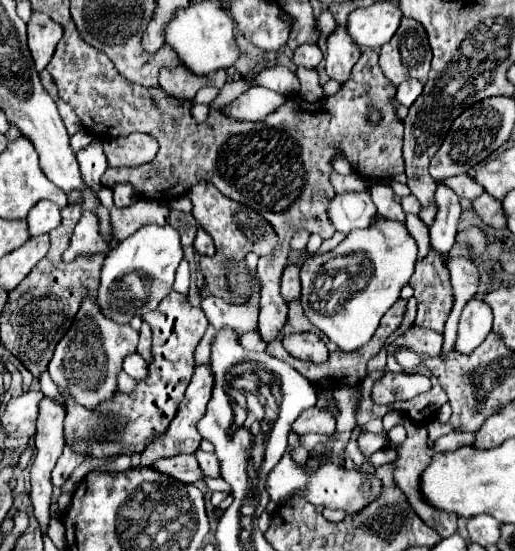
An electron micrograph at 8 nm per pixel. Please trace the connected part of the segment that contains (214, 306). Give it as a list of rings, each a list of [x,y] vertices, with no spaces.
[[[255,278],[250,279],[249,284],[253,287],[253,295],[247,304],[235,306],[235,304],[229,304],[229,302],[221,300],[221,298],[215,298],[215,296],[209,296],[201,302],[201,310],[205,312],[209,324],[215,326],[215,330],[221,330],[221,328],[227,328],[227,326],[231,330],[239,332],[239,334],[257,330],[260,288]]]

